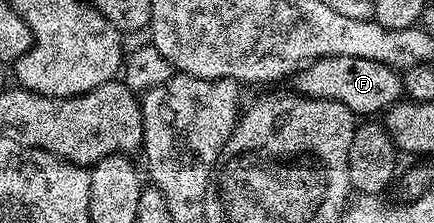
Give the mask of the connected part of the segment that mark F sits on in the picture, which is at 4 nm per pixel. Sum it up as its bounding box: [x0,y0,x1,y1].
[295,56,404,118]

